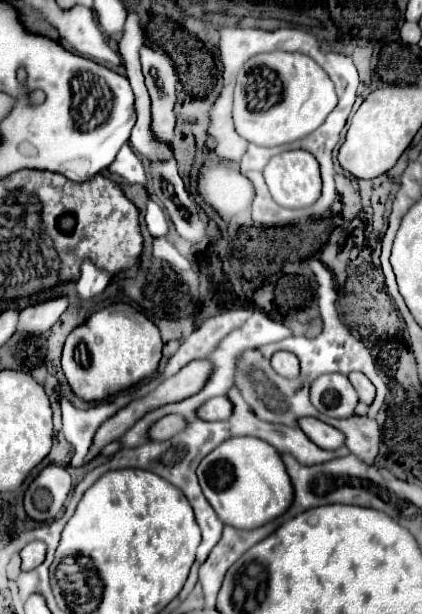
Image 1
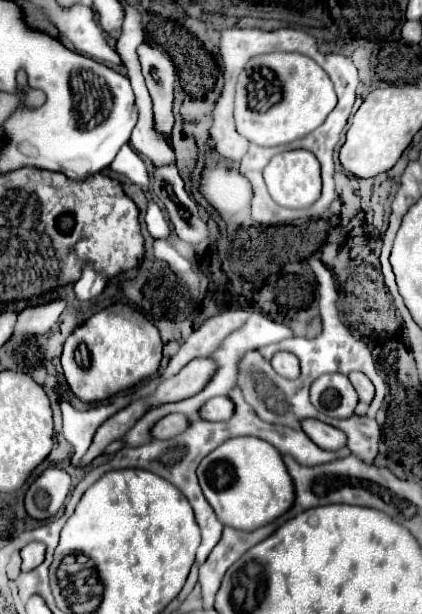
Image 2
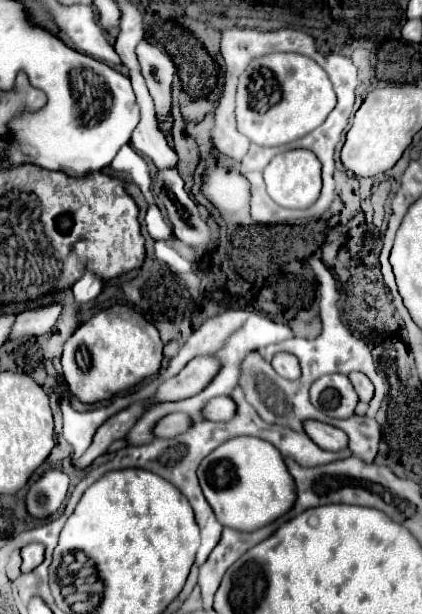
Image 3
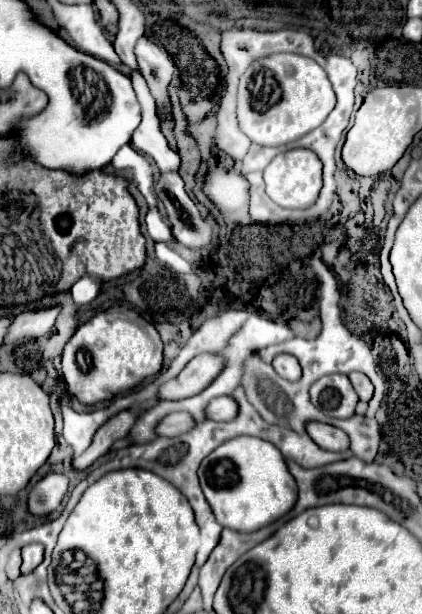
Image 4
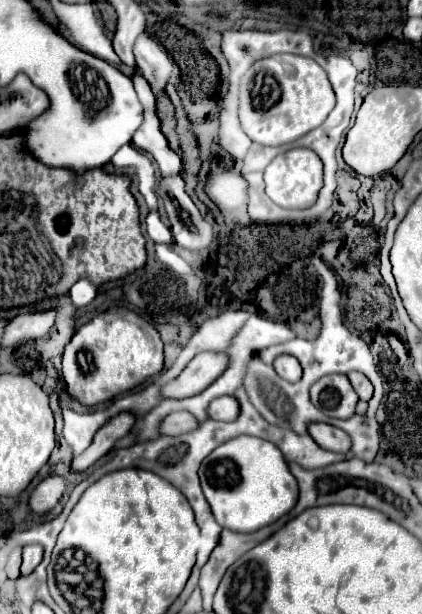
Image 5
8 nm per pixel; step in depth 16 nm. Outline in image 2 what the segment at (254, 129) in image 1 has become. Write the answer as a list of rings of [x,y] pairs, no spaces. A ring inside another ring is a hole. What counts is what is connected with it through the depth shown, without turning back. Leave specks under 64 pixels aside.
[[[270,52],[252,58],[238,76],[234,120],[236,130],[258,146],[282,146],[314,132],[336,106],[328,74],[304,54]]]

